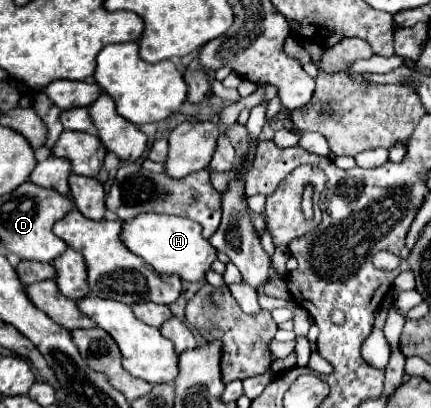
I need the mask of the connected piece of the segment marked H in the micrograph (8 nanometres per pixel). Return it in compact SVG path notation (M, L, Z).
M140 213L132 221L122 223L120 239L134 255L142 257L158 273L178 275L184 281L202 281L212 261L216 261L216 249L210 245L210 241L202 237L200 225L176 215Z

